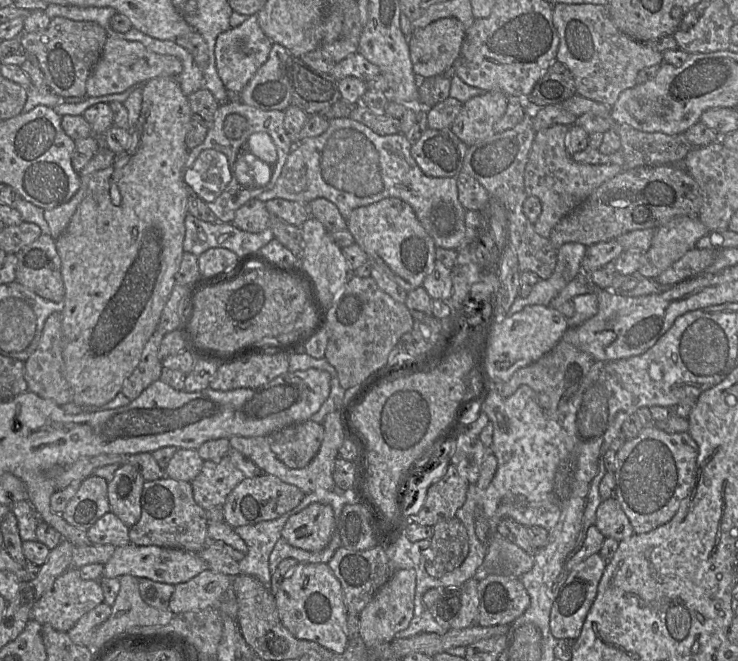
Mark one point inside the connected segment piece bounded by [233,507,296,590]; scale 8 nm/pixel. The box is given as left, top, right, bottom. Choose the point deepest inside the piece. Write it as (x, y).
(260, 538)

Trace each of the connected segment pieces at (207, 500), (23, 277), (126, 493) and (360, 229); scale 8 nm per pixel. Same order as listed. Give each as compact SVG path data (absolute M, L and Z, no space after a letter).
M228 455L219 462L204 461L200 473L191 481L194 501L204 510L223 506L228 495L244 479Z
M42 233L16 256L15 281L45 300L61 305L64 299L61 260L51 235Z
M128 462L123 463L108 482L110 512L127 527L135 525L141 516L141 493L144 479Z
M385 198L354 209L347 219L347 230L368 259L376 262L406 292L420 287L433 270L436 261L434 241L418 220L413 208L401 199Z

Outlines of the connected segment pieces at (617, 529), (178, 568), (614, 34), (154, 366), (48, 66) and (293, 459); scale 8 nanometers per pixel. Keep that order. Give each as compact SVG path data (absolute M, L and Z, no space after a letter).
M614 496L601 501L596 510L595 525L604 538L614 538L619 542L635 534L628 517Z
M129 543L116 547L113 555L104 565L102 577L119 578L123 575L131 575L136 578L147 578L159 583L177 585L189 581L206 570L208 566L198 553L158 546L137 546Z
M553 5L553 24L559 35L556 60L572 73L576 94L611 107L621 92L637 85L638 73L663 63L663 53L619 31L604 5Z
M155 330L145 344L140 361L121 387L121 393L130 401L136 399L144 389L160 378L162 365L158 359L158 350L164 333Z
M55 17L50 19L45 30L23 32L18 40L25 54L37 58L48 88L53 93L68 98L86 95L87 80L101 57L107 37L104 28L96 22Z
M307 420L269 434L267 442L275 456L291 469L309 465L324 437L321 423Z

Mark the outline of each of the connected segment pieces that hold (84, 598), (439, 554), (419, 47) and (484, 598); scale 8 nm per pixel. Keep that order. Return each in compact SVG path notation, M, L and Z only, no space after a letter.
M73 567L60 575L51 588L34 604L30 619L41 625L48 624L59 632L67 633L77 621L93 608L103 603L104 594L99 581L83 580Z
M456 517L433 526L430 546L423 551L425 570L431 577L440 578L466 559L469 542L466 528Z
M455 17L441 18L414 30L408 44L417 77L454 75L452 65L459 55L465 34L463 24Z
M479 574L478 625L511 625L530 605L530 597L520 577Z

